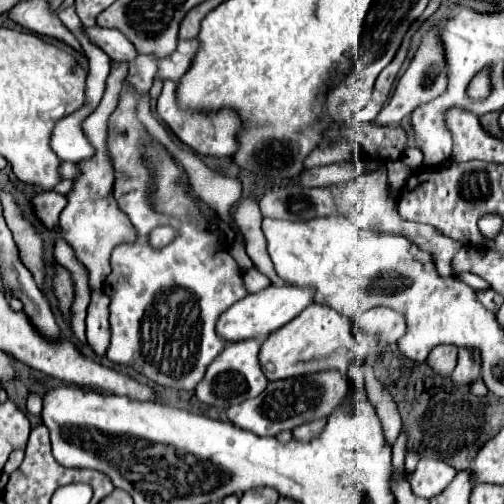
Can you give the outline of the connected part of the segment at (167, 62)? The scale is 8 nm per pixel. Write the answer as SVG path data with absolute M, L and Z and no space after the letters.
M197 38L193 40L179 40L177 50L165 58L159 60L159 72L157 76L163 80L181 80L183 74L187 74L187 70L193 64L193 56L197 52Z

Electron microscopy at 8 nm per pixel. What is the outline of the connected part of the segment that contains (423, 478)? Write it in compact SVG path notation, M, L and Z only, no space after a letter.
M423 456L419 460L415 472L409 476L409 484L411 484L411 490L415 492L415 496L433 498L439 492L443 492L443 488L447 488L447 484L455 478L455 474L457 474L457 470L453 466L449 466L447 462Z

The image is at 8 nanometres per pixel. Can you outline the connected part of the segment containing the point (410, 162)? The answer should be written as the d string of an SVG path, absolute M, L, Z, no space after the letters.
M407 148L407 150L403 152L401 160L403 160L407 166L417 168L417 166L421 166L421 164L423 164L423 152L421 152L419 148Z

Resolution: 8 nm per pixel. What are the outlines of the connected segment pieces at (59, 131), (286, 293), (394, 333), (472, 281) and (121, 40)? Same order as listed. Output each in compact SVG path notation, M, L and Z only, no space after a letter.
M85 104L83 108L79 108L79 112L73 112L71 116L59 120L59 124L55 126L51 134L51 148L61 160L81 162L95 154L95 150L91 148L81 128L85 116L89 116L91 110L93 110L93 104Z
M269 286L261 292L247 294L243 300L235 302L217 324L219 336L223 336L229 342L247 340L255 336L269 336L271 332L285 326L289 320L293 320L303 308L307 308L313 302L315 288L311 286Z
M375 306L367 310L359 320L355 330L361 332L377 332L383 340L383 344L393 344L405 334L405 316L401 312L395 312L385 306Z
M455 272L455 276L461 278L463 282L467 282L467 284L469 284L471 288L475 288L475 290L477 290L477 288L479 288L479 290L481 290L481 288L489 288L489 284L487 284L483 278L475 276L475 274L469 274L469 272L467 272L467 274L465 274L465 272L459 272L459 274L457 274L457 272Z
M101 26L95 28L85 28L89 34L89 40L97 44L111 60L135 60L137 50L131 42L127 42L125 36L121 36L117 30L107 30Z

